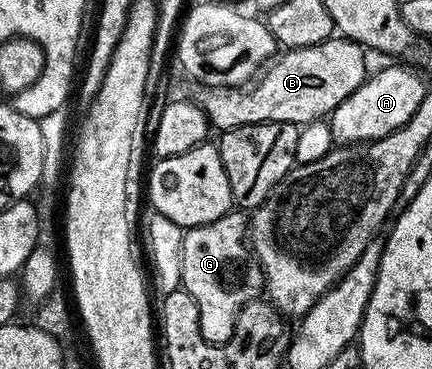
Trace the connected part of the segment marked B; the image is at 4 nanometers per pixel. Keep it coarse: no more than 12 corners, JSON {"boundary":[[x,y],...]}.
{"boundary":[[342,36],[197,101],[219,132],[323,120],[367,81]]}

